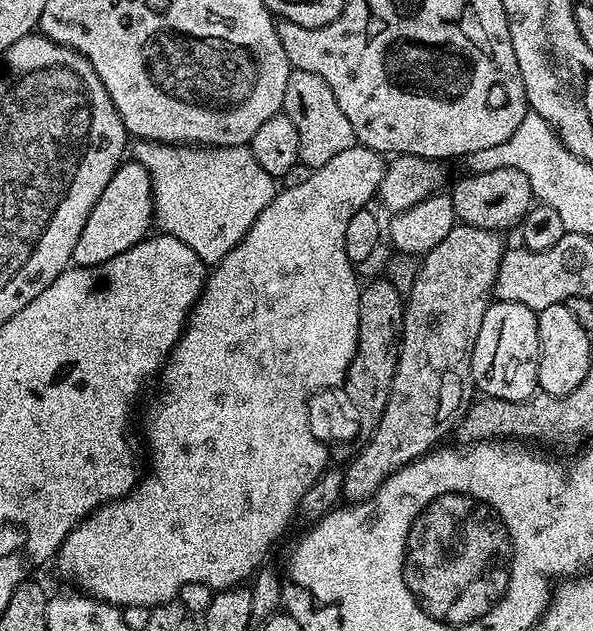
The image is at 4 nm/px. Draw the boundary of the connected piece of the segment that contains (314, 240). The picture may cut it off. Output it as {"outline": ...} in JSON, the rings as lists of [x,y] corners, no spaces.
{"outline":[[[354,146],[343,150],[343,154],[335,154],[335,158],[327,162],[327,166],[310,171],[307,182],[302,182],[300,186],[282,187],[263,210],[263,214],[255,218],[251,230],[247,230],[247,234],[235,248],[208,273],[201,297],[193,303],[189,319],[185,321],[185,331],[178,338],[159,373],[161,389],[145,412],[145,440],[149,443],[150,454],[153,455],[149,460],[149,473],[146,476],[144,473],[143,479],[129,495],[102,504],[74,526],[57,551],[55,564],[81,587],[78,589],[82,593],[92,596],[94,600],[104,600],[106,604],[120,606],[125,610],[148,610],[156,608],[159,604],[176,601],[176,596],[188,584],[202,584],[203,587],[209,588],[208,590],[228,590],[244,585],[266,563],[265,555],[268,554],[269,547],[288,530],[293,515],[301,508],[304,494],[331,464],[331,452],[328,447],[315,456],[303,454],[299,450],[291,452],[289,448],[281,450],[281,420],[275,426],[275,418],[281,418],[281,408],[309,408],[309,398],[313,393],[323,388],[341,388],[344,385],[345,373],[348,372],[351,358],[357,349],[362,285],[357,284],[357,276],[353,273],[356,272],[355,265],[347,258],[343,238],[347,235],[347,222],[351,222],[354,214],[360,208],[366,207],[370,203],[368,200],[373,200],[378,193],[386,165],[386,157],[370,148]]]}

